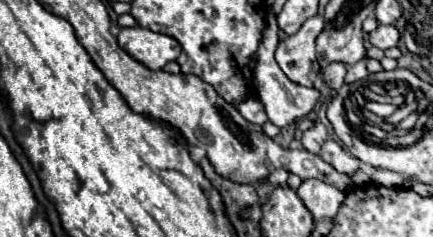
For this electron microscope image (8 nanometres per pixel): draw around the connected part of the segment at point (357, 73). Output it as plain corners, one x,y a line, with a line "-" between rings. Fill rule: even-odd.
365,57
363,61
359,61
357,65
351,65
351,67
347,69
345,83
355,83
355,81
359,81
359,79
365,79
365,77
369,75
367,69
365,69
365,63
367,63
367,57

